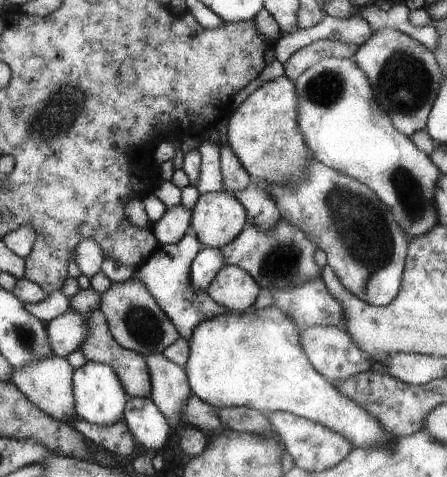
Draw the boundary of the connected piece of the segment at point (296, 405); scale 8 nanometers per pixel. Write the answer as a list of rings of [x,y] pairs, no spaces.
[[[269,307],[253,312],[229,312],[201,323],[190,341],[191,356],[184,368],[191,388],[199,400],[216,409],[247,407],[262,413],[285,411],[303,417],[340,434],[351,442],[353,449],[388,449],[393,434],[356,401],[346,396],[336,384],[321,376],[308,361],[299,342],[300,330],[278,308]]]

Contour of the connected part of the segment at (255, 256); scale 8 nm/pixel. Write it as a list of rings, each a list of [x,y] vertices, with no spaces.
[[[280,218],[273,227],[264,229],[260,225],[248,223],[236,239],[222,248],[227,265],[243,269],[258,282],[260,290],[283,289],[286,291],[302,287],[305,283],[322,274],[314,255],[317,245],[302,229]]]

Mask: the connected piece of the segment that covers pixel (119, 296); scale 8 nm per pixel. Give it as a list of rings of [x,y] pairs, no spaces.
[[[129,279],[122,283],[112,283],[111,288],[101,294],[99,310],[105,314],[111,332],[124,349],[135,351],[145,358],[164,353],[179,340],[179,332],[155,298],[139,281]]]

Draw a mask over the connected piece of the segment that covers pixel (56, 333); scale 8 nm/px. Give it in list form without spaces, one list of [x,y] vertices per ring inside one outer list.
[[[70,309],[46,324],[53,354],[67,358],[72,352],[80,350],[91,332],[88,318],[88,314]]]

